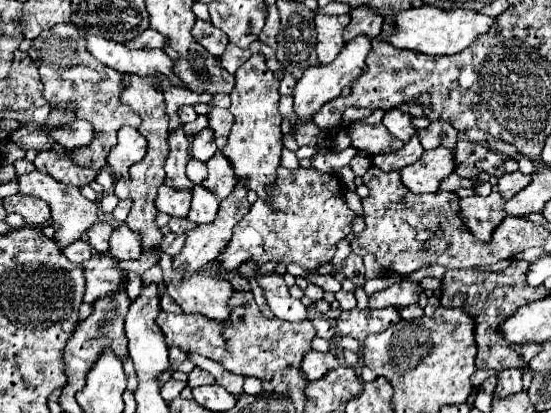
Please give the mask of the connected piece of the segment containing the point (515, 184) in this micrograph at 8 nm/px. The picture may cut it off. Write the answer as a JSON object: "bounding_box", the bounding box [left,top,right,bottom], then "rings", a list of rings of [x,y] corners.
{"bounding_box":[498,171,532,201],"rings":[[[520,171],[516,173],[504,173],[500,179],[498,179],[498,193],[502,195],[504,201],[512,199],[520,189],[524,189],[526,185],[530,185],[532,177],[530,175],[524,175]]]}

